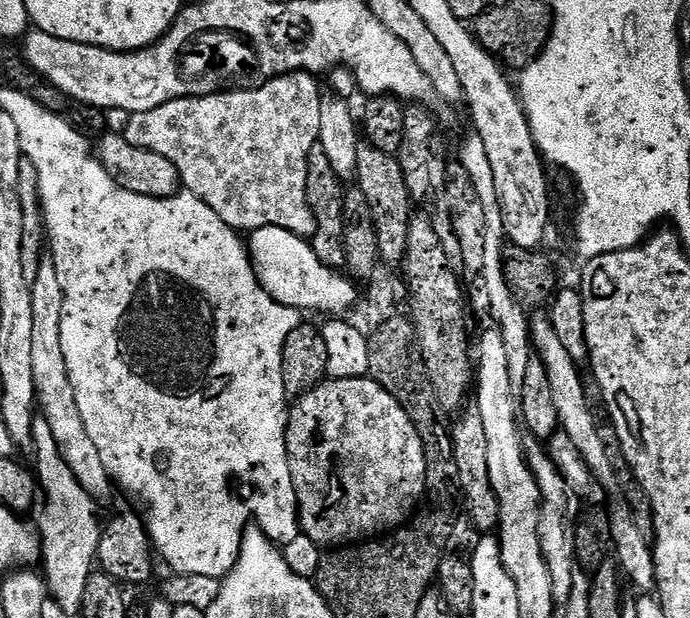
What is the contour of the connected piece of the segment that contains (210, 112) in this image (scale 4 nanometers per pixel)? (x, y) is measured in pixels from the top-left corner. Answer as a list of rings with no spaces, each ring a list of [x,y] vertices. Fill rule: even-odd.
[[[287,72],[285,76],[278,76],[263,84],[261,88],[251,88],[245,92],[216,92],[212,96],[191,96],[181,100],[171,100],[154,110],[145,112],[133,112],[127,117],[128,129],[122,132],[122,135],[129,144],[145,148],[151,152],[162,154],[174,164],[180,171],[180,179],[186,185],[187,191],[195,192],[196,197],[202,202],[206,202],[210,207],[216,209],[218,218],[226,222],[232,228],[237,230],[255,230],[265,228],[266,226],[278,226],[282,230],[290,230],[299,236],[310,238],[316,232],[316,219],[312,213],[312,207],[308,205],[308,159],[312,149],[317,147],[320,139],[320,127],[322,126],[322,106],[324,100],[320,96],[320,84],[315,75],[311,72]],[[297,124],[300,130],[297,146],[288,142],[284,145],[284,136]]]

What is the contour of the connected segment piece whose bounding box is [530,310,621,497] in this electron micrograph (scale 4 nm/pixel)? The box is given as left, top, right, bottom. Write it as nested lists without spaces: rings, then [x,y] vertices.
[[[536,310],[531,313],[530,327],[532,330],[532,347],[535,355],[545,364],[546,374],[549,375],[550,391],[554,396],[554,405],[557,406],[560,428],[574,442],[578,454],[586,462],[588,469],[596,478],[596,483],[601,489],[605,488],[610,495],[621,495],[620,483],[614,474],[614,466],[610,466],[610,454],[606,454],[606,446],[602,446],[602,438],[598,438],[600,424],[588,405],[588,392],[584,389],[584,380],[580,377],[578,362],[567,353],[566,347],[558,338],[558,331],[552,325],[549,313]]]

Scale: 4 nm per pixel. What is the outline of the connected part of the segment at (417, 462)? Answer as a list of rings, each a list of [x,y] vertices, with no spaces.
[[[371,378],[325,379],[314,390],[291,405],[286,430],[286,450],[296,502],[300,506],[303,535],[328,550],[380,538],[385,528],[408,515],[423,488],[424,457],[413,431],[414,423],[405,419],[394,401],[384,395],[383,386]]]

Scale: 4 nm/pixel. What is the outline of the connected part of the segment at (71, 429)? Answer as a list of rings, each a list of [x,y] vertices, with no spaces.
[[[46,254],[41,257],[38,274],[32,278],[31,285],[33,338],[30,359],[33,364],[37,407],[41,417],[50,426],[50,432],[54,434],[59,456],[78,479],[79,485],[90,494],[93,500],[103,502],[111,496],[114,484],[102,463],[97,446],[91,441],[90,434],[86,433],[77,399],[74,398],[69,370],[66,368],[66,358],[62,353],[61,324],[65,295],[62,294],[57,268],[53,264],[51,255]]]

